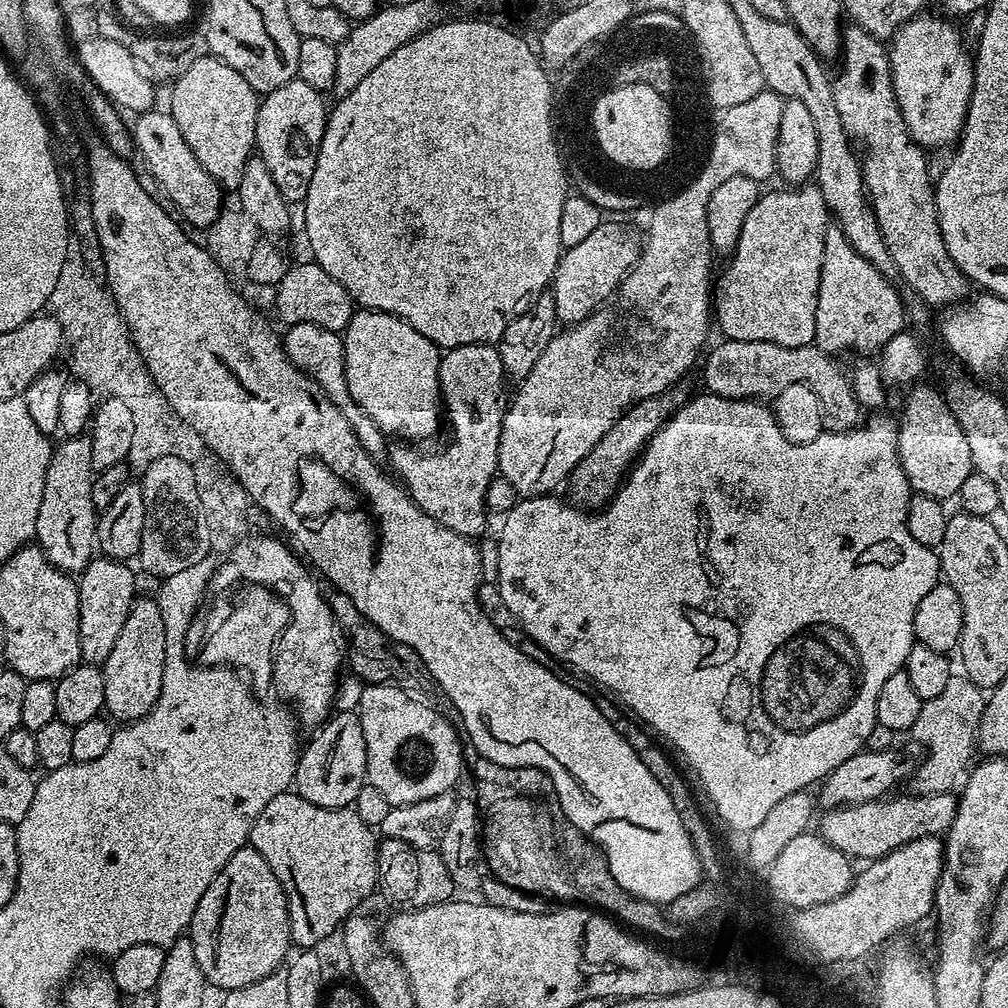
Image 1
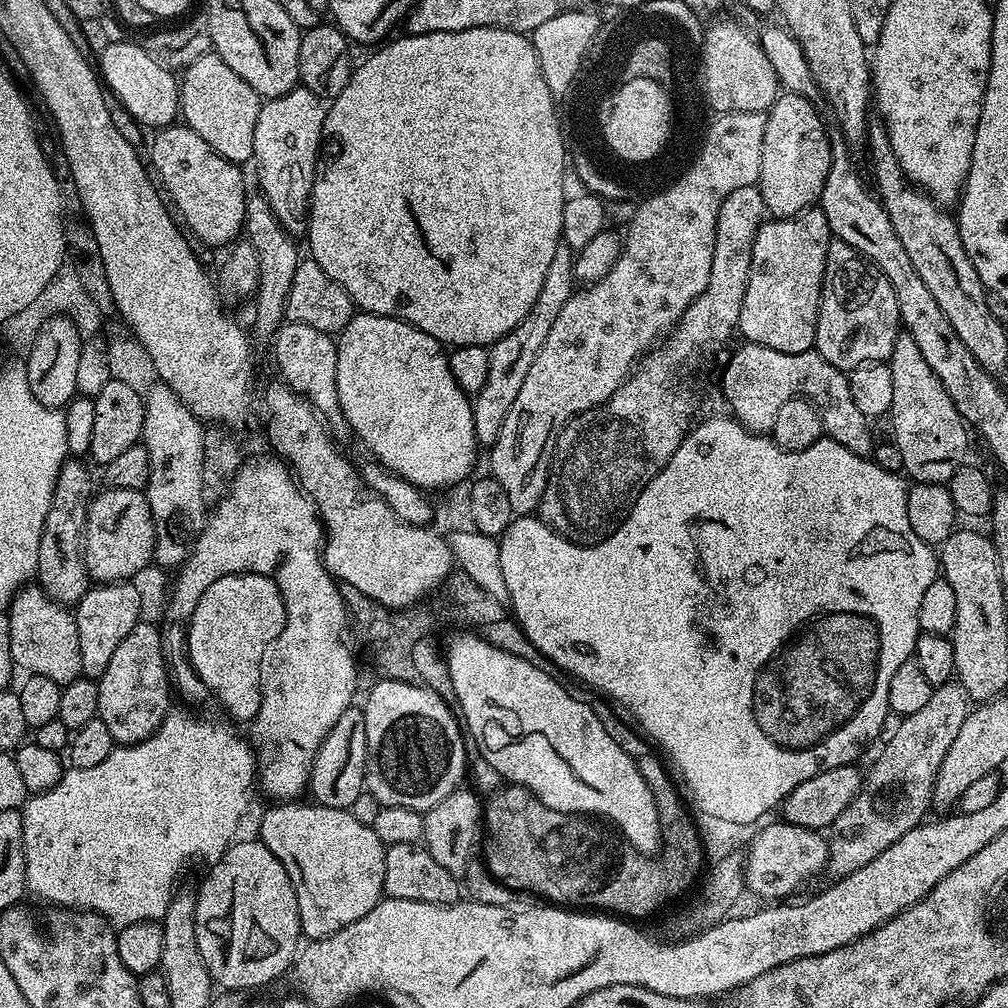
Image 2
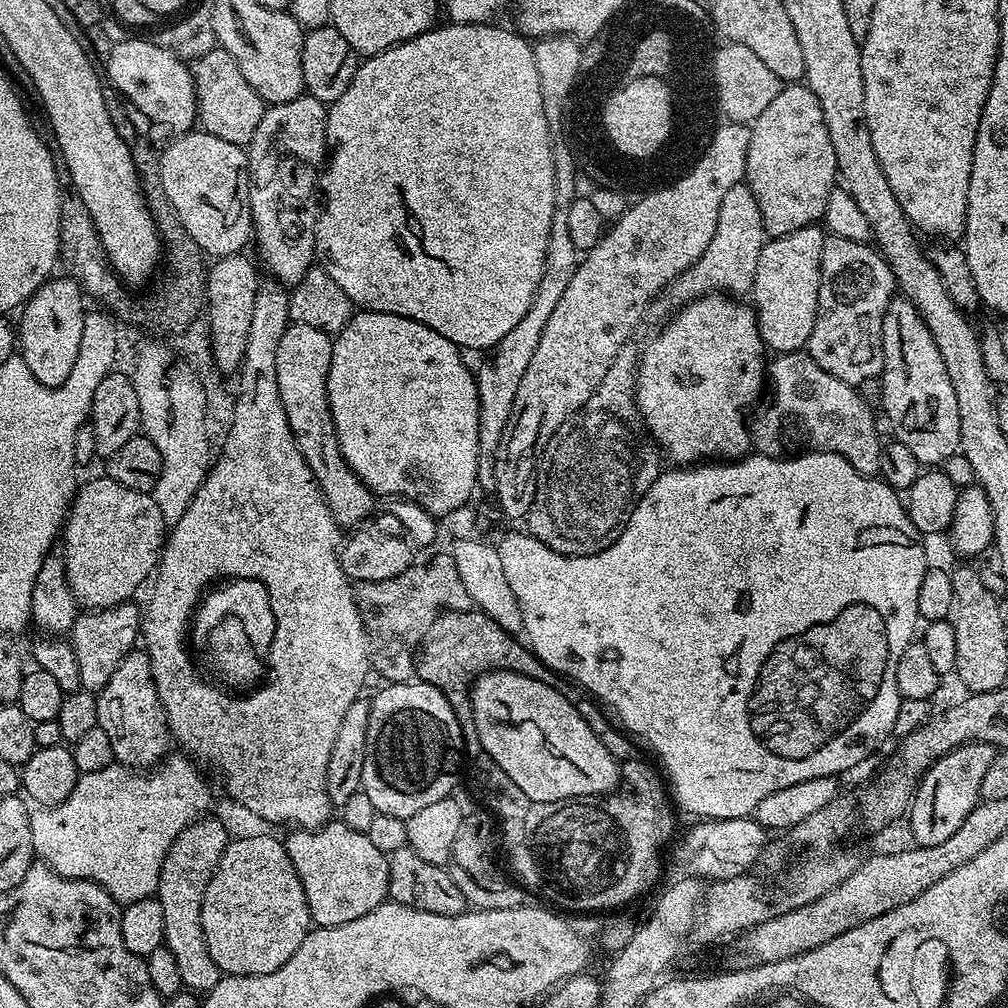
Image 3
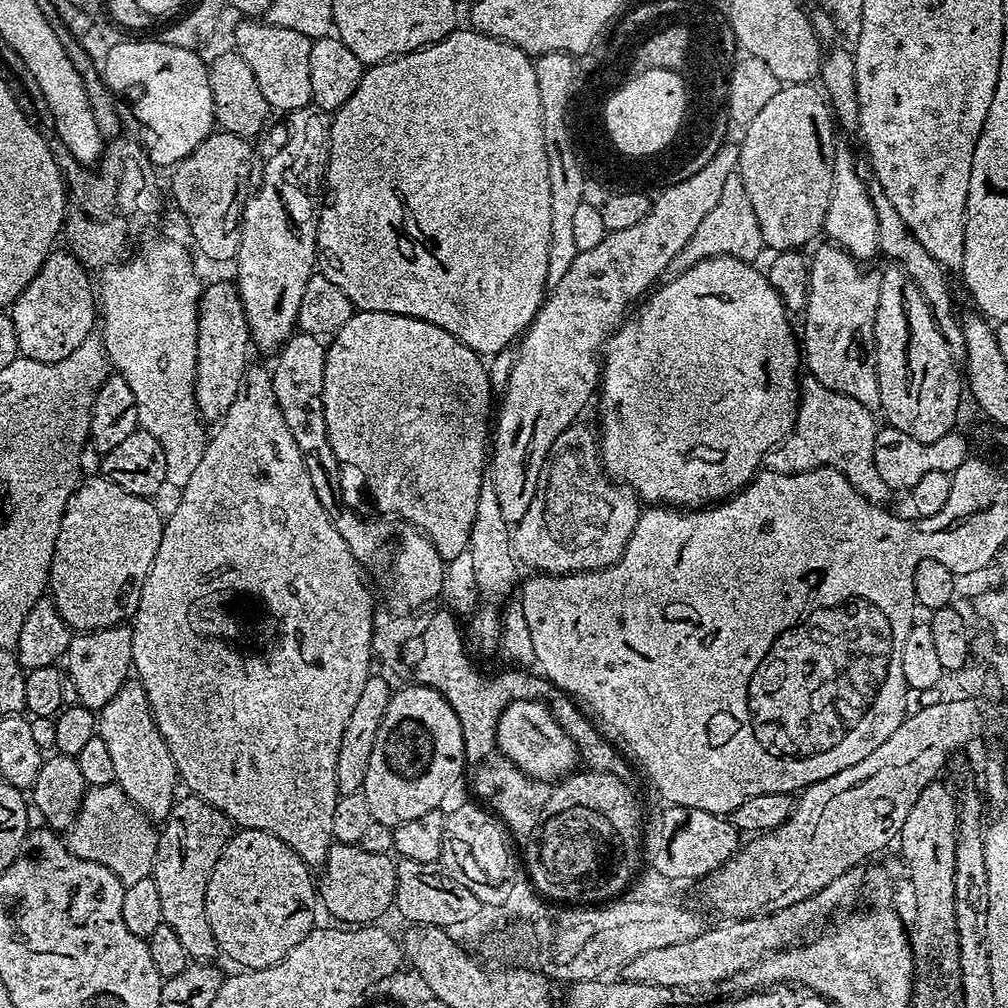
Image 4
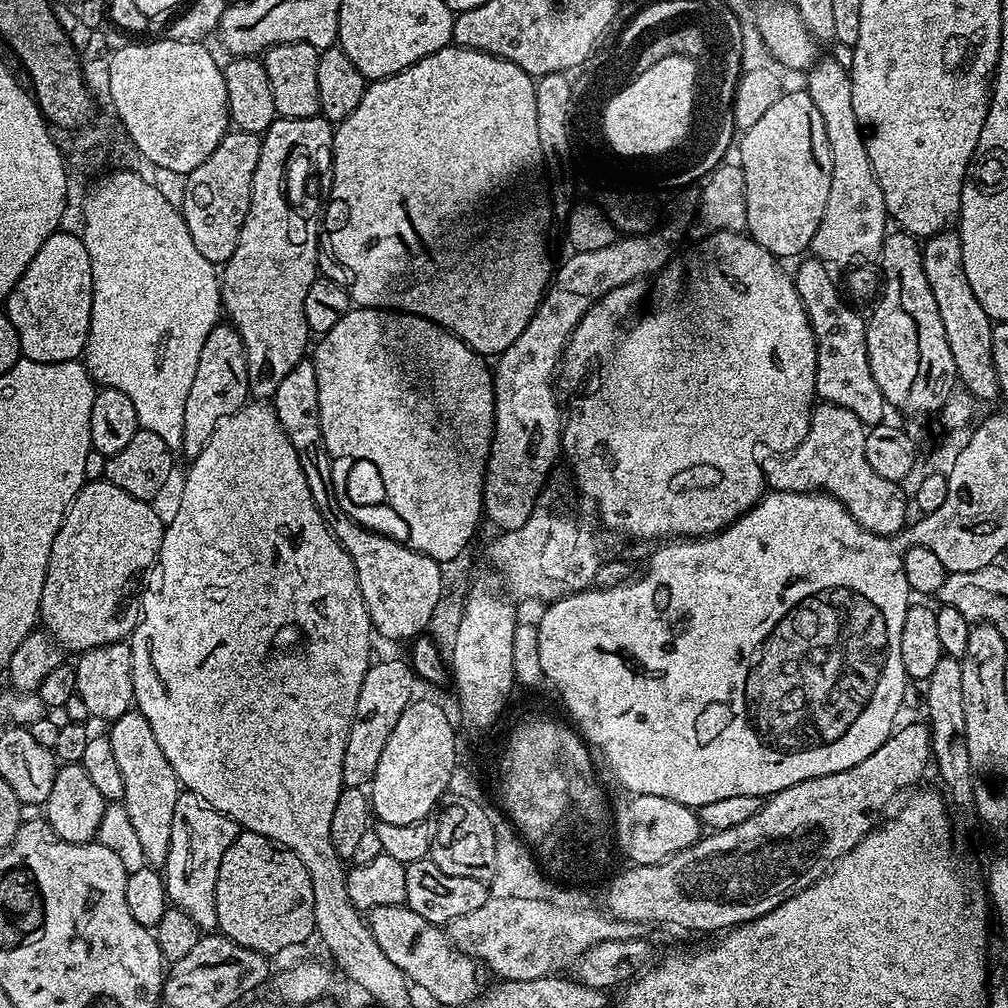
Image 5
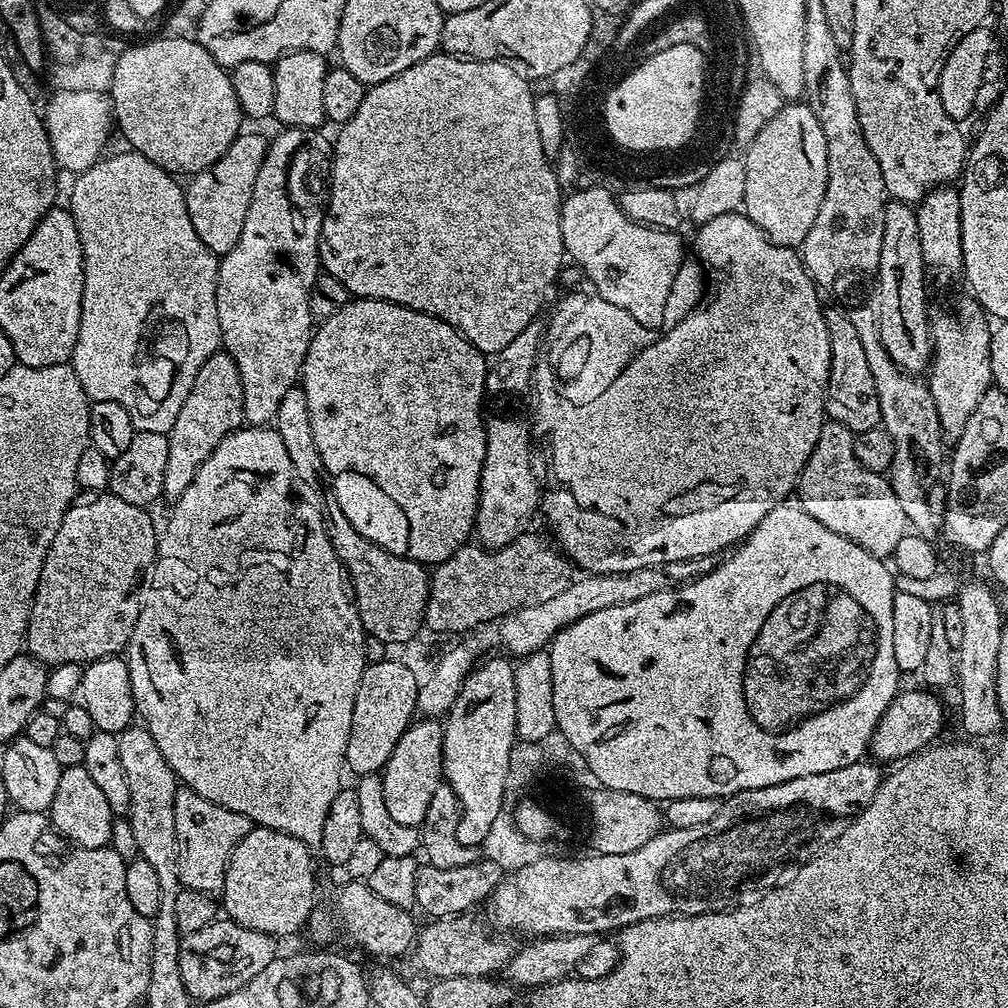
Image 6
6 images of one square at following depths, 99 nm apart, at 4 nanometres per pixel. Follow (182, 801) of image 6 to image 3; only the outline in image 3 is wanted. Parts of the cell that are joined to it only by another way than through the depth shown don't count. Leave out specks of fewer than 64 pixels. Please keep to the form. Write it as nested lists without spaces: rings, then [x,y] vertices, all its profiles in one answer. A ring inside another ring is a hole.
[[[208,818],[193,820],[178,838],[174,838],[162,862],[160,881],[154,893],[166,921],[163,947],[174,954],[181,985],[197,994],[206,994],[218,986],[222,975],[214,958],[210,958],[210,950],[206,950],[206,934],[202,934],[202,898],[230,839],[222,821],[204,819]]]

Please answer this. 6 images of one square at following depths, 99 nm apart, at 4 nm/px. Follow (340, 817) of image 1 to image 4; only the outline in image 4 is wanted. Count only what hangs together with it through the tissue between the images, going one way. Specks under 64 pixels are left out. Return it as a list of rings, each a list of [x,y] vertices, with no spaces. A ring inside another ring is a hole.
[[[333,843],[328,857],[322,865],[324,873],[318,876],[318,896],[322,908],[333,916],[333,921],[344,926],[372,926],[387,914],[396,902],[396,860],[391,855],[370,854],[370,850],[362,850],[359,844]]]

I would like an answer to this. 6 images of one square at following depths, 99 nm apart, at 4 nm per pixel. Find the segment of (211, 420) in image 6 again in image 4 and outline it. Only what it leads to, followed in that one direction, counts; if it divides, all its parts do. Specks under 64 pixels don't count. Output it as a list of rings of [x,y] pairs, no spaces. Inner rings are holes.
[[[231,279],[205,283],[198,314],[198,358],[196,359],[196,405],[206,418],[222,418],[238,394],[242,374],[250,363],[250,337],[246,310]]]

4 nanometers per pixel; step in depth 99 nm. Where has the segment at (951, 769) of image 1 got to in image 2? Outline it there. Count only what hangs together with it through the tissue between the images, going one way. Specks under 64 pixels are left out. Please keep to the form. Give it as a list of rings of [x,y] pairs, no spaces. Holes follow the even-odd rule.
[[[949,682],[933,687],[930,702],[899,721],[876,761],[863,773],[860,793],[832,823],[827,875],[839,878],[866,866],[866,862],[898,842],[902,834],[920,827],[929,815],[928,808],[933,807],[932,791],[942,758],[946,758],[946,750],[958,738],[958,730],[962,730],[969,711],[970,701],[964,687],[959,682]]]

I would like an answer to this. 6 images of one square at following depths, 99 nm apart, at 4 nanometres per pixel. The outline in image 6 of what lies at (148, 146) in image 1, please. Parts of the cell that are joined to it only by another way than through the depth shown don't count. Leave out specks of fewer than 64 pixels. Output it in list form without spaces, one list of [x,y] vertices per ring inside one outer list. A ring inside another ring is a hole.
[[[241,131],[234,142],[230,142],[230,150],[226,150],[218,162],[206,166],[206,170],[197,172],[187,181],[184,201],[190,222],[194,222],[198,238],[202,238],[202,242],[218,258],[234,250],[242,234],[246,210],[250,210],[250,198],[254,194],[254,181],[258,179],[258,170],[262,170],[269,143],[267,135],[264,137],[260,132]]]

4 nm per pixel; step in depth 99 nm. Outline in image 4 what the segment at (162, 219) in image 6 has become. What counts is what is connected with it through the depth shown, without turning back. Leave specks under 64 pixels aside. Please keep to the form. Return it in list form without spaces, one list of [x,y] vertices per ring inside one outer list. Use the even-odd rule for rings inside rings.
[[[157,238],[143,249],[141,256],[129,255],[111,267],[103,269],[101,280],[98,280],[98,335],[104,342],[104,349],[108,355],[108,363],[114,369],[115,375],[126,378],[130,390],[134,390],[134,402],[136,403],[136,422],[139,427],[146,429],[162,446],[166,454],[166,481],[174,484],[183,484],[196,468],[197,460],[200,460],[201,437],[200,428],[196,424],[200,411],[196,405],[196,359],[198,358],[198,314],[200,313],[200,293],[202,291],[202,279],[196,273],[192,265],[192,256],[187,247],[178,242],[168,241],[165,238]]]

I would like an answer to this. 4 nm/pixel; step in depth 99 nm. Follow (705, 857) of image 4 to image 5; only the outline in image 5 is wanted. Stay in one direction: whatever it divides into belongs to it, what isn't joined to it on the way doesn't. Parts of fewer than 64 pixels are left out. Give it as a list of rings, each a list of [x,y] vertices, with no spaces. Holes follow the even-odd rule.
[[[632,794],[624,807],[614,808],[614,844],[624,851],[633,865],[660,864],[666,858],[686,850],[702,835],[699,815],[682,802],[658,798],[654,794]]]

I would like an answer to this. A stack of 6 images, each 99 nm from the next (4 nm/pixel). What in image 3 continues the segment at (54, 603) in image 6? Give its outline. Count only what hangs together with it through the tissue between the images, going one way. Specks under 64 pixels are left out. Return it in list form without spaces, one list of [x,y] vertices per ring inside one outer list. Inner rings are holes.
[[[107,478],[81,483],[62,525],[66,578],[77,605],[99,610],[129,603],[144,579],[155,573],[165,539],[162,510],[151,494],[130,490]]]

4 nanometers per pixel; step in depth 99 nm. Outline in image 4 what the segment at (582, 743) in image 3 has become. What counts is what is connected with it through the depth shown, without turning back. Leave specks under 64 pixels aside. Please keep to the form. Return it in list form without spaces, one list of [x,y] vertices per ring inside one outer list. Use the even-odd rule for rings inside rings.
[[[518,700],[506,706],[498,720],[497,738],[513,759],[522,760],[525,767],[552,775],[549,777],[564,778],[577,767],[578,755],[573,736],[558,724],[549,705],[539,700]]]

